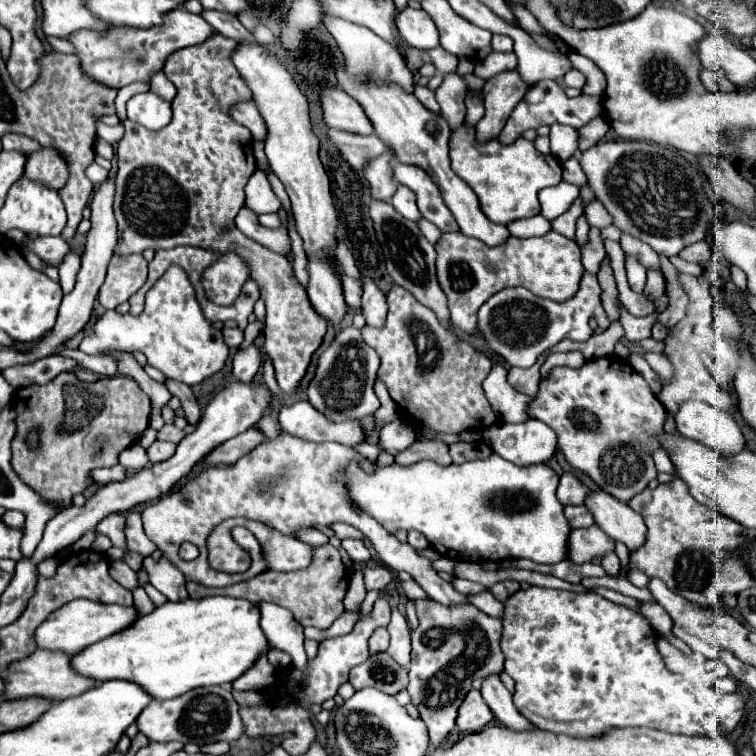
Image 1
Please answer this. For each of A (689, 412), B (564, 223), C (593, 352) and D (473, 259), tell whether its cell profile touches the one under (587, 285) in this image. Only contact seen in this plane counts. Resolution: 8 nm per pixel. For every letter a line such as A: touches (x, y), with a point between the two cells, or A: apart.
A: apart
B: apart
C: touches (570, 340)
D: touches (530, 292)

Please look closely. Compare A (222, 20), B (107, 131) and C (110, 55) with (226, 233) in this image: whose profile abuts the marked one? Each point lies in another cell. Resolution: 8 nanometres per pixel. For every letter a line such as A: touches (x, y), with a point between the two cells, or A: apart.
A: touches (228, 37)
B: touches (123, 133)
C: touches (184, 47)

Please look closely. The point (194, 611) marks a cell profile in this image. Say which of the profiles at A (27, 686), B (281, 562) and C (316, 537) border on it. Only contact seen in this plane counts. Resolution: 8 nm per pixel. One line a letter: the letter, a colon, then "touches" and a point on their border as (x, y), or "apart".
A: touches (82, 673)
B: apart
C: apart

